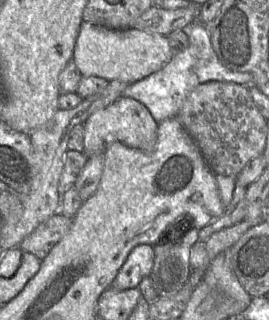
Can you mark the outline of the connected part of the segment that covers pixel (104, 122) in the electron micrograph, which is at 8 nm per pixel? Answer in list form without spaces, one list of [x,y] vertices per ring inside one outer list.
[[[121,96],[109,106],[91,114],[84,125],[83,153],[90,157],[94,154],[104,153],[113,142],[120,142],[130,148],[143,152],[152,152],[157,141],[158,123],[149,110],[140,102]]]

